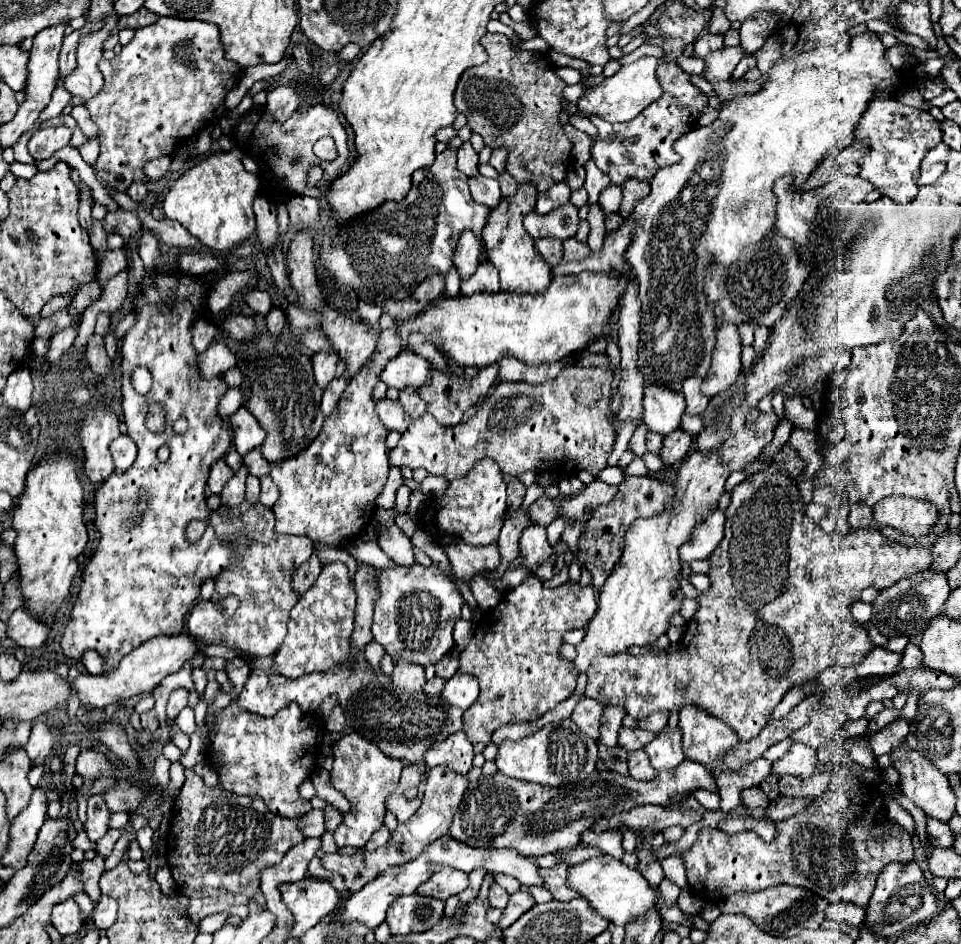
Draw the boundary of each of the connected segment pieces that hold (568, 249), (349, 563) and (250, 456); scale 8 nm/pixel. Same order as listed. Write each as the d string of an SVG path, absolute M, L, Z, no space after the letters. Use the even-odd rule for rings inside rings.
M567 238L563 242L563 262L579 262L591 254L587 242L579 242L577 238Z
M317 546L316 550L322 565L337 561L343 562L348 568L349 578L351 578L351 582L353 583L358 562L345 549L341 547Z
M259 448L247 452L247 456L243 456L243 464L249 468L249 474L255 474L259 478L265 476L265 474L269 474L269 470L271 470L269 462L263 458L263 454L259 452Z

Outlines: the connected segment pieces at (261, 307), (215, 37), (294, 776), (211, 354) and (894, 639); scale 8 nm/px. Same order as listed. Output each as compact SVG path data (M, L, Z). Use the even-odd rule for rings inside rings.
M251 290L251 292L247 292L245 294L245 302L259 316L265 316L271 310L271 306L273 306L271 298L269 298L269 292L263 292L263 290Z
M159 18L155 24L151 26L145 26L145 28L139 28L135 30L135 38L121 48L121 52L113 58L113 60L101 60L99 62L99 70L101 74L105 76L105 84L101 88L101 92L97 96L93 96L91 100L87 100L85 108L89 110L91 114L91 120L97 124L99 128L99 142L101 142L101 154L97 158L97 164L95 164L95 170L97 170L97 176L111 188L119 190L119 192L125 192L133 180L145 180L145 172L143 172L143 166L147 160L151 158L157 158L157 156L169 156L171 154L171 146L179 140L185 140L189 136L193 136L195 132L199 132L203 126L211 124L211 122L217 122L223 114L225 114L225 96L229 90L233 90L237 84L239 84L239 76L243 72L243 66L235 64L233 60L227 60L225 58L225 48L221 44L221 38L219 38L219 28L217 24L211 24L211 22L201 22L201 20L183 20L183 18Z
M289 704L283 710L275 714L275 718L263 718L263 716L251 716L251 712L241 712L237 706L227 706L219 710L217 714L219 732L211 734L211 750L207 750L207 762L215 768L219 774L219 784L235 794L245 796L261 796L267 804L267 808L273 814L279 816L299 816L303 812L311 810L311 804L307 800L299 798L297 786L309 778L315 770L315 762L311 758L311 748L317 746L317 724L323 724L317 716L303 714L297 704Z
M215 340L203 354L199 354L199 370L201 376L215 376L215 372L227 372L227 368L235 366L237 356L225 346L225 342Z
M891 636L891 638L887 638L887 642L885 642L885 646L883 648L887 648L889 652L903 652L903 648L907 646L907 638L903 638L903 636Z

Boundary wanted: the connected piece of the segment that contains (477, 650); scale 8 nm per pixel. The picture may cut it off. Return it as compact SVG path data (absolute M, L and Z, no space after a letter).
M527 576L491 612L483 614L473 640L459 654L459 672L475 676L481 686L479 698L463 714L463 730L473 744L489 744L499 726L537 720L571 696L577 674L571 672L571 662L559 658L559 646L563 634L587 626L595 610L597 600L591 586L549 588L537 576Z

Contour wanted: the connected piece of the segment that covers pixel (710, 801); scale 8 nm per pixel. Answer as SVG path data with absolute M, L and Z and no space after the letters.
M697 788L697 790L693 792L693 798L695 798L703 808L707 808L707 810L719 810L719 800L721 800L721 796L719 796L717 792L709 792L709 790L705 790L705 788Z

